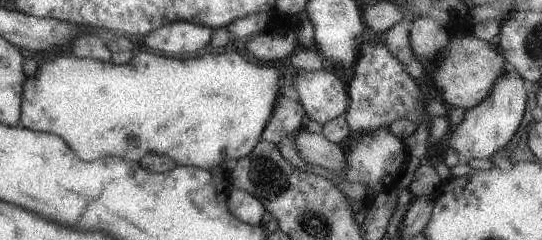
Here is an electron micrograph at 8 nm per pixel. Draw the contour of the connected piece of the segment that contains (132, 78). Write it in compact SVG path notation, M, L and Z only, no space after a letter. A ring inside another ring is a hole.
M69 51L37 66L34 76L26 77L21 90L18 126L58 134L80 160L116 156L138 160L144 152L166 154L176 164L213 169L225 159L238 160L252 150L271 115L282 79L271 64L252 64L228 51L195 58L170 58L152 52L134 51L121 65L111 61L75 57Z

